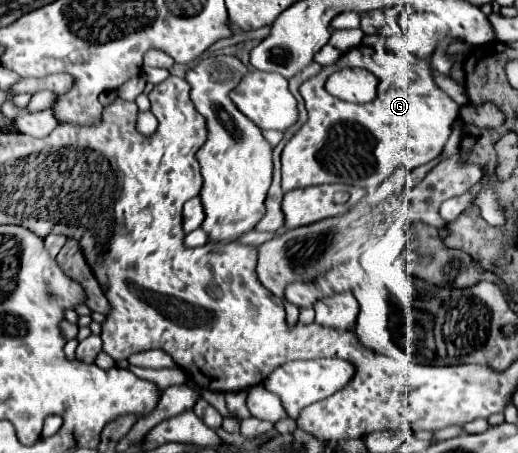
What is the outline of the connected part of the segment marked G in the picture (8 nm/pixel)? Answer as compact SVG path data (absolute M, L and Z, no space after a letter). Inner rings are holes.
M356 46L342 54L334 66L324 66L300 86L300 94L308 110L308 120L282 150L284 192L332 182L376 188L398 166L410 172L434 160L442 152L450 136L450 126L458 116L458 104L436 86L430 64L424 60L408 62L408 56L378 52L370 46ZM346 66L366 68L380 80L378 96L372 102L352 104L324 90L328 74Z

